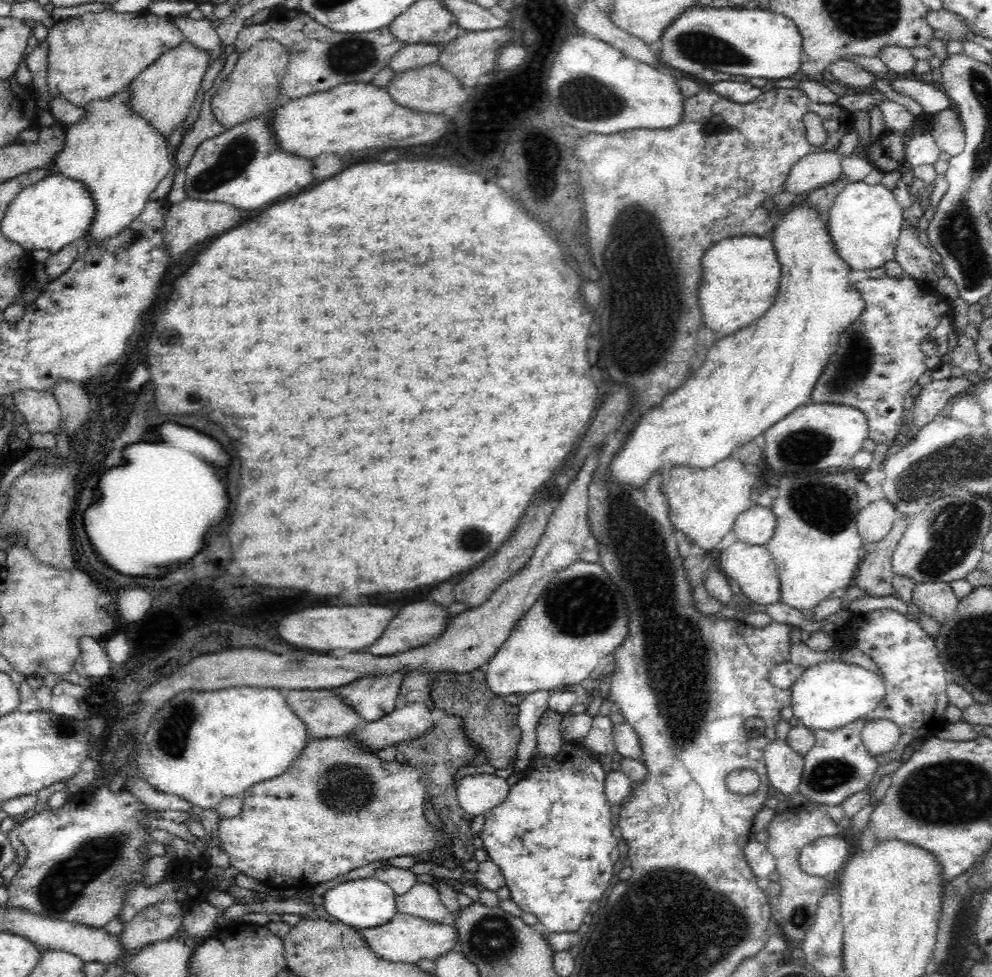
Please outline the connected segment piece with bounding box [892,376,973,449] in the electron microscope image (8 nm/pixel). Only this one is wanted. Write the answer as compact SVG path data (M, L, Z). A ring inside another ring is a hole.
M963 376L932 379L922 385L920 392L907 400L907 407L902 414L903 422L897 428L892 444L901 449L912 444L920 428L925 427L957 394L967 390L971 392L972 387L973 384Z

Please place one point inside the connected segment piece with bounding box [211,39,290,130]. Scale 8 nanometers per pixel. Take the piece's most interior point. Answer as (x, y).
(249, 91)

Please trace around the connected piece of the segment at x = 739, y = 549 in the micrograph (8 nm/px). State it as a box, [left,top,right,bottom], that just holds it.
[717,541,780,606]

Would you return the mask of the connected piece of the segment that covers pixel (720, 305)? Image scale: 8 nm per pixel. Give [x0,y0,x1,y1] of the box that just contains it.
[700,236,782,338]

